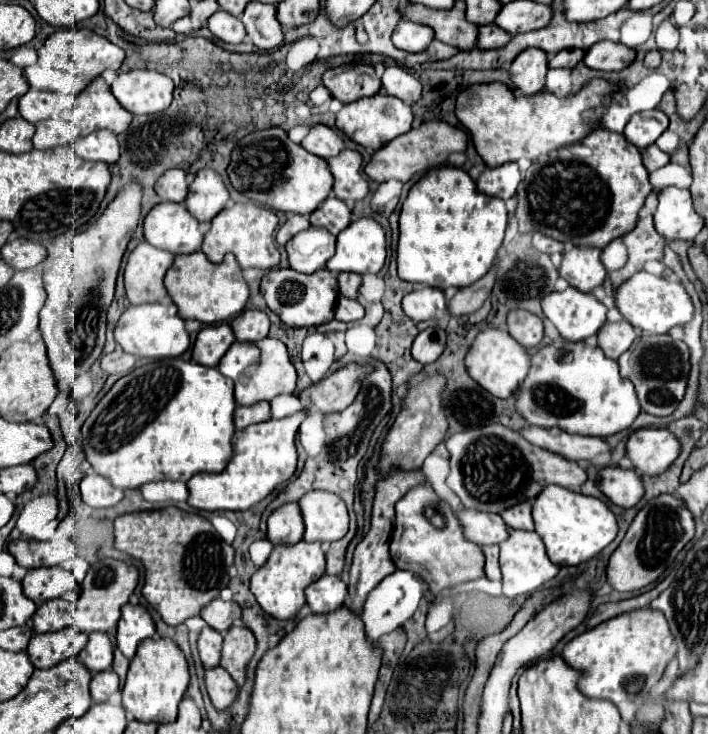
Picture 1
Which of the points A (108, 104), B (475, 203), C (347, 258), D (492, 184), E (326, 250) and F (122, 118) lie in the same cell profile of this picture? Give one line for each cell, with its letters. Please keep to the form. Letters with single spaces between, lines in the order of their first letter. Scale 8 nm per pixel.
A F
B
C
D
E

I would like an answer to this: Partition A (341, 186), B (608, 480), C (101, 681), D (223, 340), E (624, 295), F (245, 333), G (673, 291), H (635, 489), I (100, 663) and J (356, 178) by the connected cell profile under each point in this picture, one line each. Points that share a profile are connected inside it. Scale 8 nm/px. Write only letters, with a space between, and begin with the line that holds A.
A J
B H
C
D
E G
F
I

